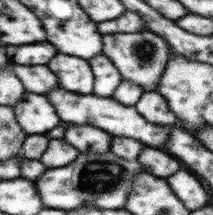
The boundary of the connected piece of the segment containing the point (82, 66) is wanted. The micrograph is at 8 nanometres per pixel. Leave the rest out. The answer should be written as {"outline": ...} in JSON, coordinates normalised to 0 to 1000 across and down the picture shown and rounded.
{"outline":[[[263,251],[211,298],[263,353],[300,419],[432,437],[441,349],[418,288],[324,251]]]}

